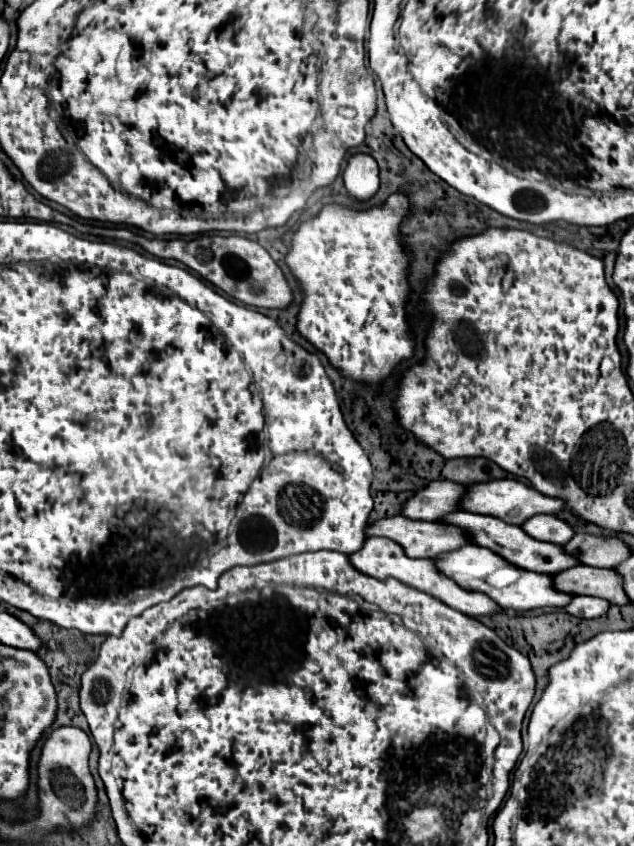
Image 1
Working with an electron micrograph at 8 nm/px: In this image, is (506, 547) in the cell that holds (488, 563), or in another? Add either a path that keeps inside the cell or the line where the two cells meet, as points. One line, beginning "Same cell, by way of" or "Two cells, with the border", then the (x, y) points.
Two cells, with the border (472, 544), (488, 548), (494, 554), (505, 558), (512, 566), (517, 566), (522, 570), (553, 575)

